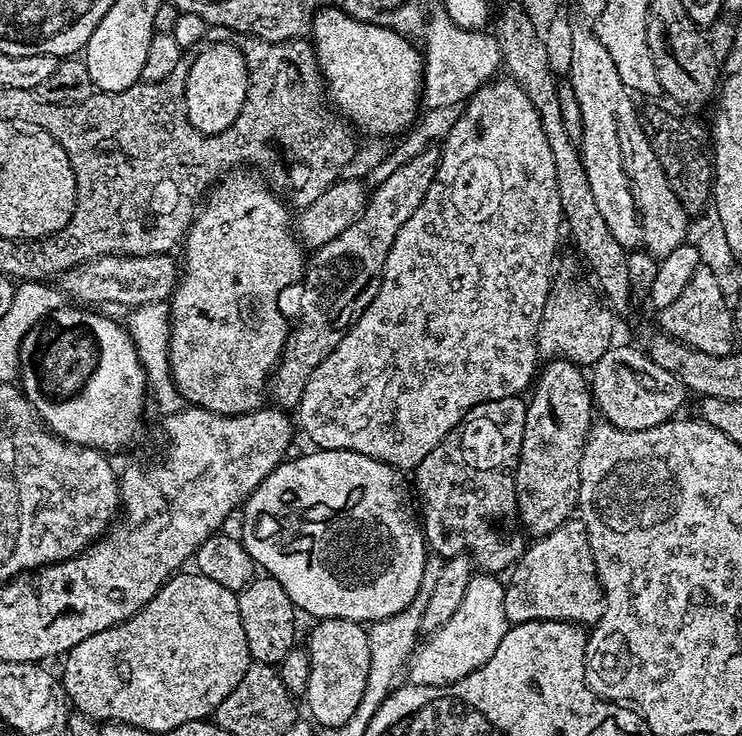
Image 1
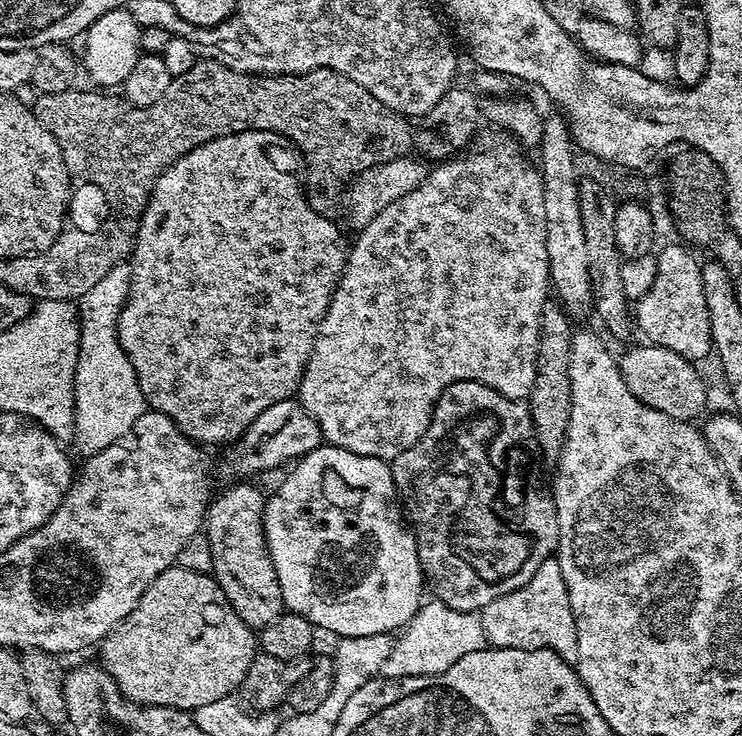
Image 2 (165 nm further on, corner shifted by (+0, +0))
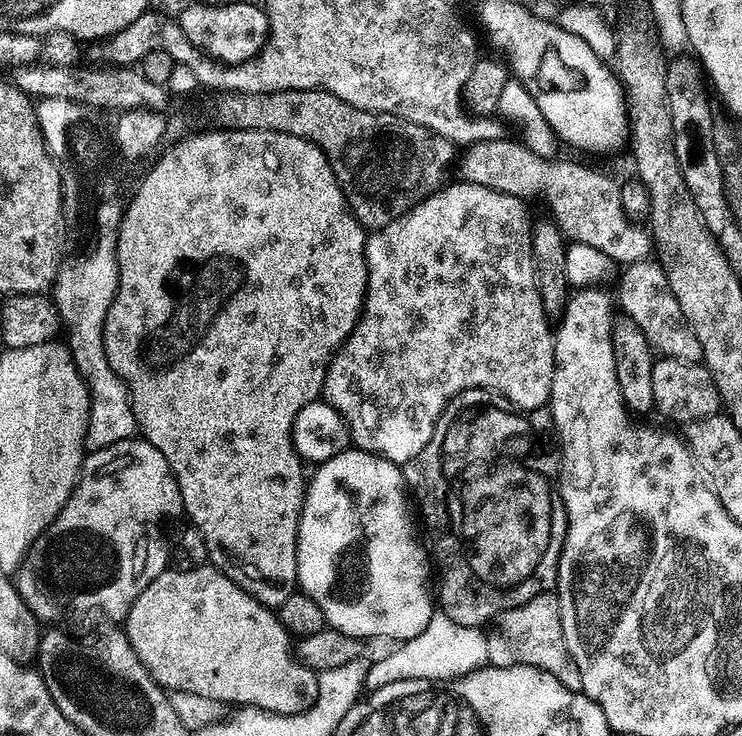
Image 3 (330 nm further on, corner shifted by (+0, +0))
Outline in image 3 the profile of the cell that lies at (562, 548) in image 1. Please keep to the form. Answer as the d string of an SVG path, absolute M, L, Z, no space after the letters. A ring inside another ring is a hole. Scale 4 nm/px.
M540 593L523 604L500 612L490 622L486 638L487 656L491 667L532 665L552 673L570 691L581 692L581 674L578 673L566 648L562 633L560 605L554 602L551 593Z

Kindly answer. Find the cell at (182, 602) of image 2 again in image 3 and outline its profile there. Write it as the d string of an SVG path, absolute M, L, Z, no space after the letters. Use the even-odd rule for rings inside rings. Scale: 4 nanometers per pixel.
M184 566L179 570L181 572L165 570L162 574L158 574L158 578L154 578L154 582L150 582L146 586L146 590L142 590L142 594L138 594L138 598L132 603L132 608L128 612L128 619L126 621L128 641L134 650L134 654L138 654L138 658L148 672L148 675L169 693L184 692L197 694L204 698L213 698L214 701L222 701L229 706L238 705L241 707L260 708L264 712L278 713L283 716L286 714L304 713L306 709L309 709L317 700L318 674L312 668L308 668L305 664L300 663L293 656L290 635L277 618L277 615L271 609L265 607L264 604L260 604L252 596L242 591L236 583L231 582L230 578L226 578L226 574L222 574L217 568L211 566Z

